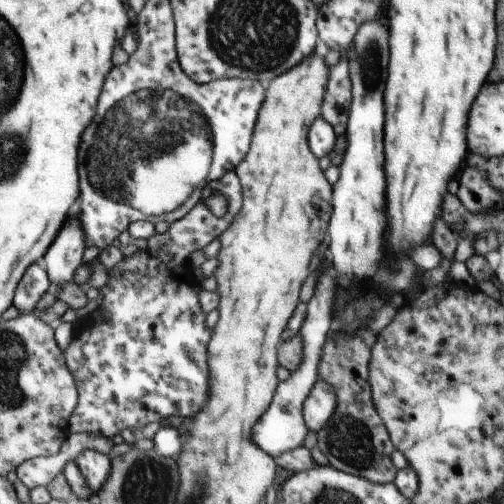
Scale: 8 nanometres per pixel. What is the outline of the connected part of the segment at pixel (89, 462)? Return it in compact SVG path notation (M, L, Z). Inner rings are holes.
M84 450L82 454L76 456L74 460L76 466L80 470L86 484L90 484L88 488L97 496L98 490L104 487L110 476L111 460L109 456L100 454L96 450Z

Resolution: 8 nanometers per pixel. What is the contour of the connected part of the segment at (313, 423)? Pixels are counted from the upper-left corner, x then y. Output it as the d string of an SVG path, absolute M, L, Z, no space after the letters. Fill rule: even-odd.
M318 379L303 404L303 419L308 430L316 433L336 410L337 393L331 384Z

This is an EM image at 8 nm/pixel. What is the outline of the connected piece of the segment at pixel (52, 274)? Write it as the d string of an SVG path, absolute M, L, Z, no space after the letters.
M78 213L66 220L66 228L60 230L60 240L56 240L56 246L48 250L48 256L40 260L44 262L42 265L54 291L62 283L72 281L76 269L83 264L82 256L88 246L80 216Z

